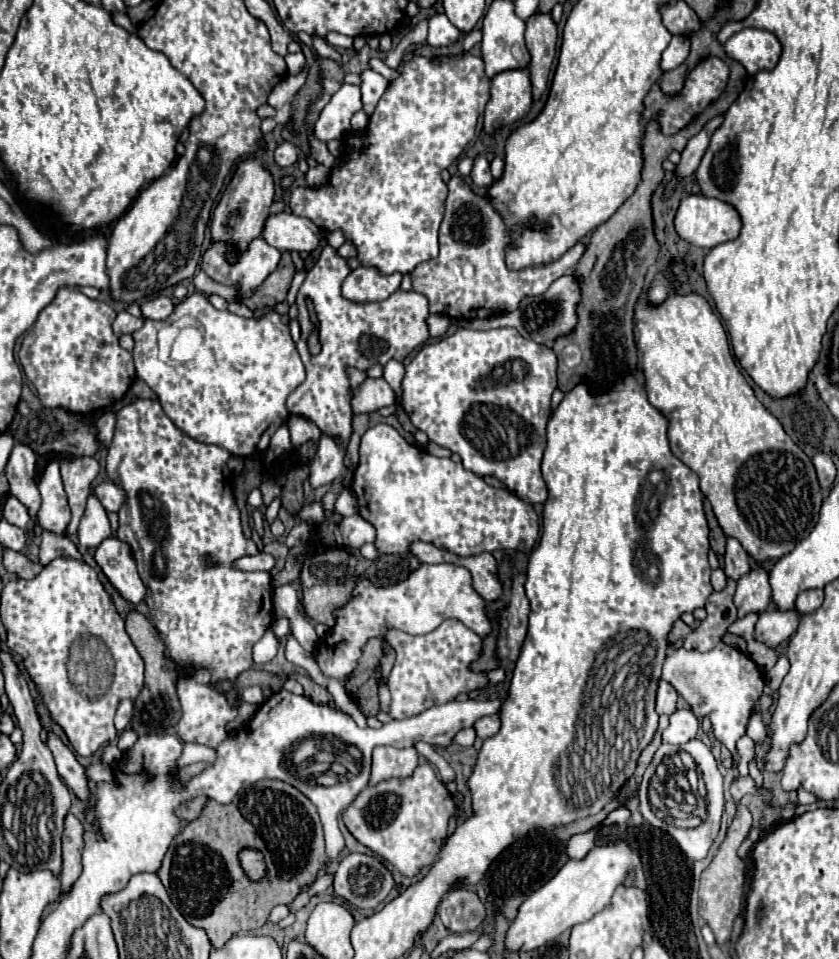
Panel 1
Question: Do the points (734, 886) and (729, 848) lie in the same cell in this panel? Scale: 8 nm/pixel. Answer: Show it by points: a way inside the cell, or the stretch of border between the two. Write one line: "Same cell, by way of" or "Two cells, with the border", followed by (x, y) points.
Same cell, by way of (729, 867)

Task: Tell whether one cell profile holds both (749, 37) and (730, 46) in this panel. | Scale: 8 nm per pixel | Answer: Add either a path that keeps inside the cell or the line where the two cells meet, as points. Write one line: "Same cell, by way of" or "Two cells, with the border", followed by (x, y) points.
Same cell, by way of (739, 38)

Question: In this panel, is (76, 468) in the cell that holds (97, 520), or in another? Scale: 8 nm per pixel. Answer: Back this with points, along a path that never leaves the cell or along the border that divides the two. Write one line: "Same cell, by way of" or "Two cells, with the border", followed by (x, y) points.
Two cells, with the border (77, 534), (82, 516), (86, 511), (88, 498), (91, 496), (92, 492)

